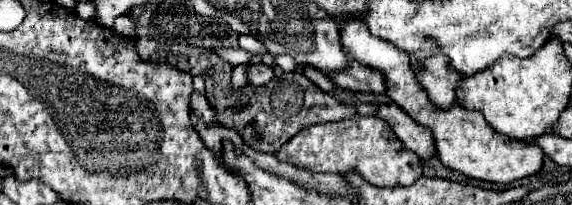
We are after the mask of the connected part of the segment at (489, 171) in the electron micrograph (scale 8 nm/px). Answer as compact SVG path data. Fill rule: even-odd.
M357 17L347 19L345 29L341 31L341 43L347 55L351 55L363 65L379 69L385 75L387 79L385 95L389 95L393 103L397 103L419 125L433 129L437 155L445 167L455 169L469 179L489 181L497 185L507 185L511 181L537 175L543 169L543 151L539 151L535 143L531 145L527 141L517 141L493 131L479 111L467 111L461 107L453 107L445 111L445 109L439 109L435 103L431 103L431 99L427 99L427 91L423 91L423 87L417 83L413 75L409 55L399 51L391 43L379 37L373 37L361 19Z

